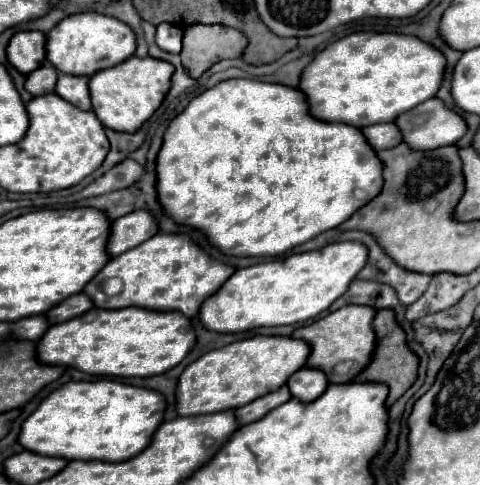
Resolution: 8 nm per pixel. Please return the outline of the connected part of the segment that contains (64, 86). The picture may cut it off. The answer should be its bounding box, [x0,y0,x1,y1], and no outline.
[56,74,90,110]

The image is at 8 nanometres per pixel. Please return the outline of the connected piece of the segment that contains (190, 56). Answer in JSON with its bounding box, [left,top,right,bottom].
[180,24,248,78]

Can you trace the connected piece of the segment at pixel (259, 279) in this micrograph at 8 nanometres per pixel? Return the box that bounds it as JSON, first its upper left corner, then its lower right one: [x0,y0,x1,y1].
[198,242,368,334]

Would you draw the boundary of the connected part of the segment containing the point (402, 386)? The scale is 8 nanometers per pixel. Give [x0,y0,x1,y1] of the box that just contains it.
[352,310,418,408]

